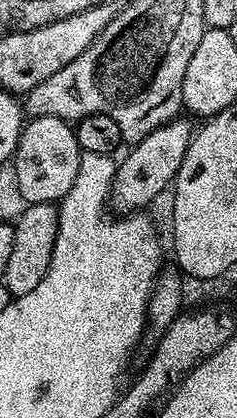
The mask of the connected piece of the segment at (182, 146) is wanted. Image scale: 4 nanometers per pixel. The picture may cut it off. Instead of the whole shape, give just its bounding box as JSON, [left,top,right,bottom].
[109,116,195,211]

